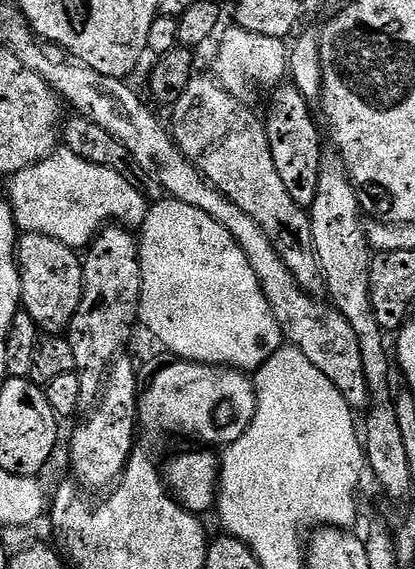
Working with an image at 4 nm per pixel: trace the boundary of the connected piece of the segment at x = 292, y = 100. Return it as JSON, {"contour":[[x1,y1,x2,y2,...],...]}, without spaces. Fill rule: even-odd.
{"contour":[[285,82,282,88,273,92,269,100,269,109,263,112,263,123,267,142,271,146,271,158,275,158,275,170,279,170,279,178,283,178,283,186,287,194,300,208,308,210,317,193,317,169,320,167,323,138,317,134,317,126,309,113,310,101,292,83]]}

